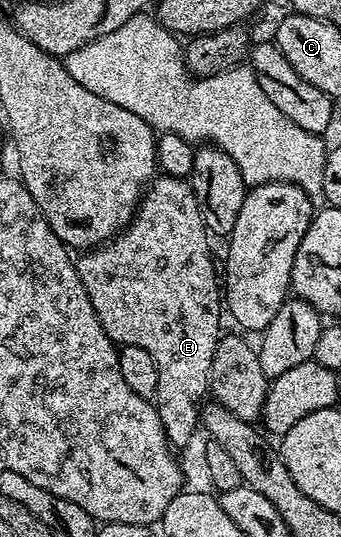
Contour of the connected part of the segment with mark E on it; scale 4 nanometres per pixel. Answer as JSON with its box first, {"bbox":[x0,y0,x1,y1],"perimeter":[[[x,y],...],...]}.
{"bbox":[76,174,224,449],"perimeter":[[[159,174],[146,187],[142,198],[138,200],[136,214],[130,219],[129,226],[121,233],[115,235],[114,238],[107,239],[105,243],[79,254],[82,256],[77,256],[76,259],[78,276],[88,293],[88,301],[92,301],[92,309],[96,309],[96,317],[100,321],[100,325],[107,337],[115,345],[140,345],[140,349],[145,349],[151,355],[152,361],[156,361],[156,369],[158,370],[158,400],[156,403],[158,416],[162,422],[166,439],[170,442],[171,448],[174,449],[188,446],[194,439],[194,430],[199,430],[200,404],[208,395],[212,361],[216,357],[216,345],[220,338],[220,332],[223,330],[221,327],[222,317],[224,318],[224,291],[220,286],[219,272],[218,275],[214,272],[214,259],[210,256],[210,242],[212,242],[212,236],[204,225],[204,217],[200,217],[200,205],[196,201],[194,191],[190,188],[189,182],[185,179],[177,179],[171,175]]]}

